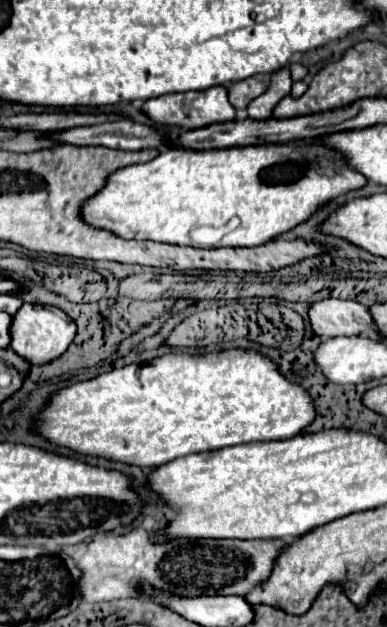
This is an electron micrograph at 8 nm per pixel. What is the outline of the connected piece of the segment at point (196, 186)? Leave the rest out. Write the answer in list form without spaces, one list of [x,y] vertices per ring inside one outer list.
[[[275,144],[275,146],[243,146],[243,148],[223,148],[223,150],[207,150],[207,152],[195,152],[195,150],[185,150],[185,148],[165,148],[159,152],[157,158],[145,164],[135,164],[127,168],[119,168],[119,172],[113,172],[107,178],[107,184],[91,196],[91,200],[83,200],[79,206],[81,220],[85,224],[91,224],[91,228],[99,230],[109,230],[118,236],[123,236],[125,240],[153,240],[153,242],[165,242],[165,244],[177,244],[177,246],[195,246],[195,248],[213,249],[223,247],[253,247],[259,244],[265,244],[273,240],[277,234],[283,234],[301,222],[305,222],[311,214],[315,214],[325,202],[331,198],[337,198],[349,190],[365,186],[365,178],[351,168],[345,166],[343,158],[329,148],[323,148],[321,144]]]

